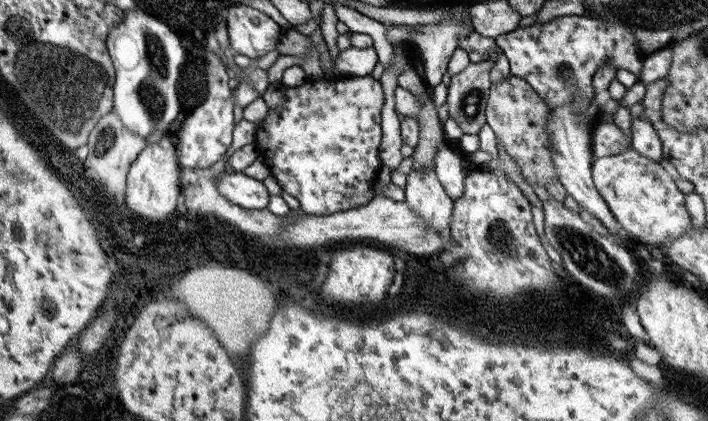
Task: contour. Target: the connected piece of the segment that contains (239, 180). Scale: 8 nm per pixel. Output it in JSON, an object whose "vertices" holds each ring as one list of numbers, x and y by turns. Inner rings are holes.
{"vertices":[[234,171,220,175,215,185,218,192,232,204,247,209,266,209,270,196,262,180]]}

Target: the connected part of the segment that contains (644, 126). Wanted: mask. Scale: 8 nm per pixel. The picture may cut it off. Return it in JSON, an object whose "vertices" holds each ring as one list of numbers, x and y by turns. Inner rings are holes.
{"vertices":[[644,115,631,118,631,146,640,154,659,162,663,156,662,143,654,127,646,120]]}

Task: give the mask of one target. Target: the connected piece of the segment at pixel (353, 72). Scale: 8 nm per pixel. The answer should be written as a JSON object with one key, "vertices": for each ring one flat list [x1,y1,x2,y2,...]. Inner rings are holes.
{"vertices":[[350,45,350,48,338,53,336,66,341,77,370,77,376,62,378,54,374,47,356,48]]}

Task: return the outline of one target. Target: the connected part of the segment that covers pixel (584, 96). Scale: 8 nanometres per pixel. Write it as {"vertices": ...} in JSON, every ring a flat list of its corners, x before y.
{"vertices":[[559,16,547,23,534,23,527,28,518,26,513,32,505,33,496,38,496,45,501,48,504,56,508,58,510,72,518,78,524,79,545,100,551,108,551,115,547,120,547,132,549,132,549,147,551,148,551,159,556,169,558,181,567,190,579,206,586,208,593,214,617,240,615,235,621,226,616,222,614,215,610,212,606,201,600,196,592,181,592,165,594,161,591,152,591,135,596,121,590,118,588,111,593,109,591,99,595,95,592,77,598,67,604,63,610,63,615,70,619,68,630,71,637,78,641,77,643,62,648,54,641,52,632,31,619,22,602,22,599,18,588,18,587,16]]}

